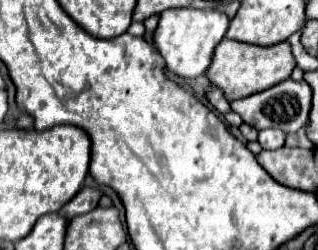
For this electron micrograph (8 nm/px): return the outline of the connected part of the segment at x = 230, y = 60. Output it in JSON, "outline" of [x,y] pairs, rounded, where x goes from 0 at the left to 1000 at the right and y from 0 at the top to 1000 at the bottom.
{"outline":[[[704,152],[673,200],[667,256],[648,280],[648,304],[654,304],[660,336],[692,352],[704,368],[711,400],[730,408],[742,392],[774,392],[818,360],[843,360],[849,344],[868,344],[874,328],[912,312],[925,264],[931,264],[931,248],[918,232],[906,168],[868,176],[855,192],[830,192],[830,184],[786,184],[767,168]]]}

